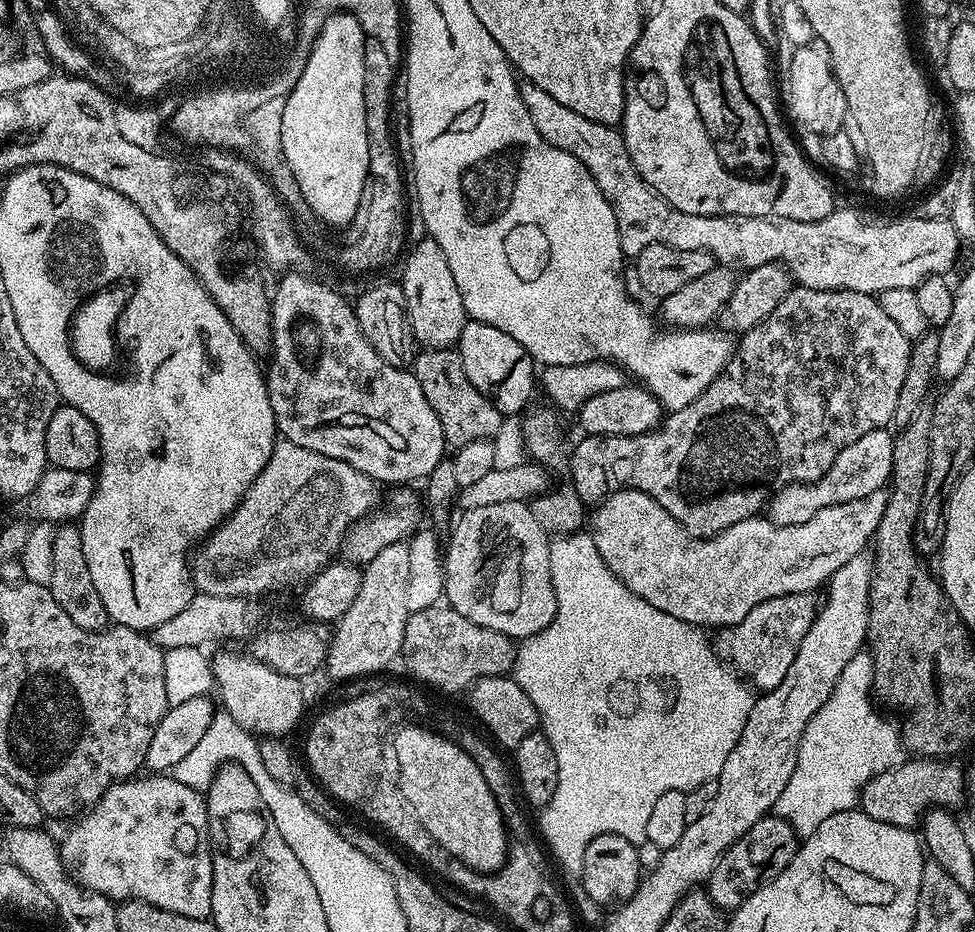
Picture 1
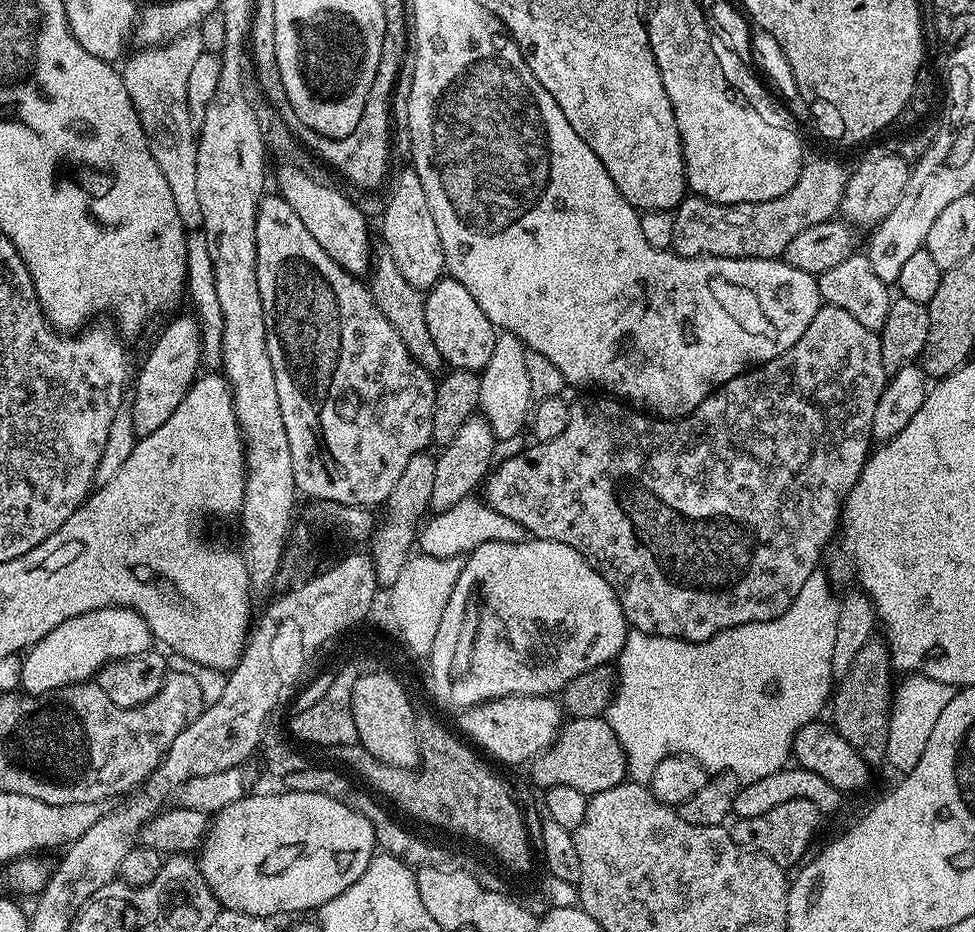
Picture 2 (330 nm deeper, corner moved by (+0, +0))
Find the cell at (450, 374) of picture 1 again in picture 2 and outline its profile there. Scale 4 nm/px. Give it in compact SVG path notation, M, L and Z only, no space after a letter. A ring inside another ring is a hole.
M384 250L375 257L374 267L370 272L370 291L372 300L386 314L386 322L398 330L398 338L406 342L406 350L416 359L427 372L436 374L445 367L442 354L438 354L438 346L434 346L434 337L430 335L430 329L426 326L426 310L424 309L424 296L421 289L410 286L406 278L402 275L402 270L398 270L398 262L388 251Z

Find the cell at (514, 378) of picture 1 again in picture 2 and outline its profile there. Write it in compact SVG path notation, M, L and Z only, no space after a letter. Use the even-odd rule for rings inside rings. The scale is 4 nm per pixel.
M441 278L433 288L427 289L424 309L426 326L434 337L434 346L438 346L438 354L442 354L445 365L452 370L461 368L477 374L483 372L486 364L490 362L490 354L494 354L498 329L486 314L482 314L482 306L474 302L470 290L466 290L462 282Z

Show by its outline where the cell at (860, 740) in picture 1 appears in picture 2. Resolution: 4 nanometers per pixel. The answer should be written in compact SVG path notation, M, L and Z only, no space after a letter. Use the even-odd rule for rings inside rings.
M908 674L899 681L894 692L892 711L888 718L888 755L887 763L893 764L900 774L914 770L918 766L918 758L922 758L922 750L926 750L926 742L930 742L930 733L934 730L942 710L950 703L954 688L946 682L938 682L934 678L926 678L919 674Z

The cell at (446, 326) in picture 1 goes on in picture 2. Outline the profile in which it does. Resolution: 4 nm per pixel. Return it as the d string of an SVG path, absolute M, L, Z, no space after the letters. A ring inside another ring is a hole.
M414 170L400 172L396 176L396 185L392 188L392 197L384 208L384 221L380 228L384 231L386 251L398 262L398 270L410 286L427 290L445 275L442 238L438 238L438 226L434 226L434 214L430 214L430 202L426 202L426 190Z

